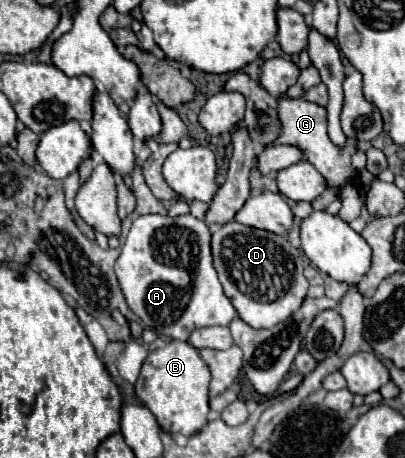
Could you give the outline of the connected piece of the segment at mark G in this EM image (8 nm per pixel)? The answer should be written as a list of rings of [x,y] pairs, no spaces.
[[[283,96],[277,102],[277,114],[279,114],[279,122],[281,122],[281,134],[271,146],[275,146],[275,144],[295,144],[297,148],[303,148],[305,160],[309,160],[325,176],[325,180],[331,186],[345,186],[353,180],[351,154],[357,150],[355,140],[347,140],[345,148],[337,148],[335,144],[331,144],[331,140],[327,136],[327,112],[325,112],[323,106],[311,104],[303,98]]]

